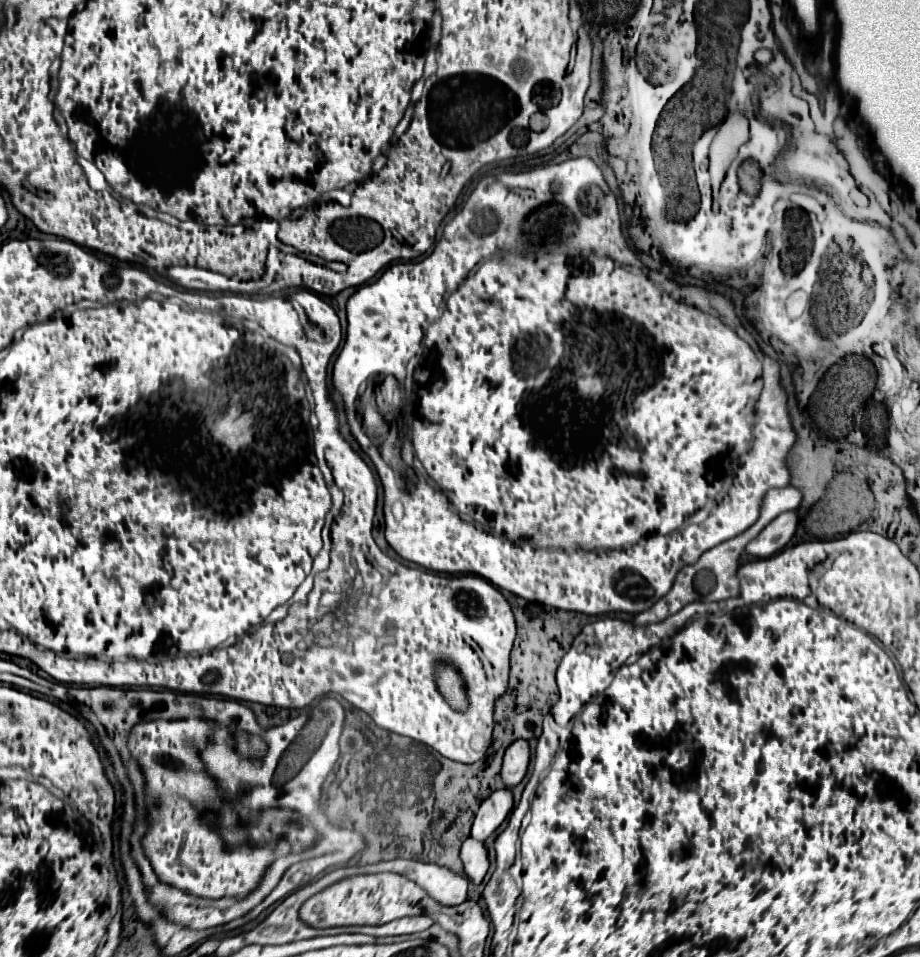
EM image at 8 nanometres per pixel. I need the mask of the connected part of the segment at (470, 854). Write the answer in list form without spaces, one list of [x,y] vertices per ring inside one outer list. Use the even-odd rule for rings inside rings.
[[[468,836],[462,844],[462,862],[464,862],[464,874],[474,882],[480,884],[488,872],[490,860],[488,860],[488,850],[484,846],[484,842],[474,840],[472,836]]]

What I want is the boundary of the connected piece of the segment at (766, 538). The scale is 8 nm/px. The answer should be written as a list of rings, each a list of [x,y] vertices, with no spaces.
[[[784,512],[778,518],[774,518],[748,546],[746,552],[758,558],[768,558],[782,550],[790,538],[794,536],[798,526],[798,512]]]

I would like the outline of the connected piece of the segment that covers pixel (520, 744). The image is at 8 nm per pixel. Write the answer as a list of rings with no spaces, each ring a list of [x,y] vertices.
[[[516,740],[506,748],[504,764],[502,764],[502,780],[506,786],[516,786],[526,776],[530,764],[530,746],[528,740]]]

